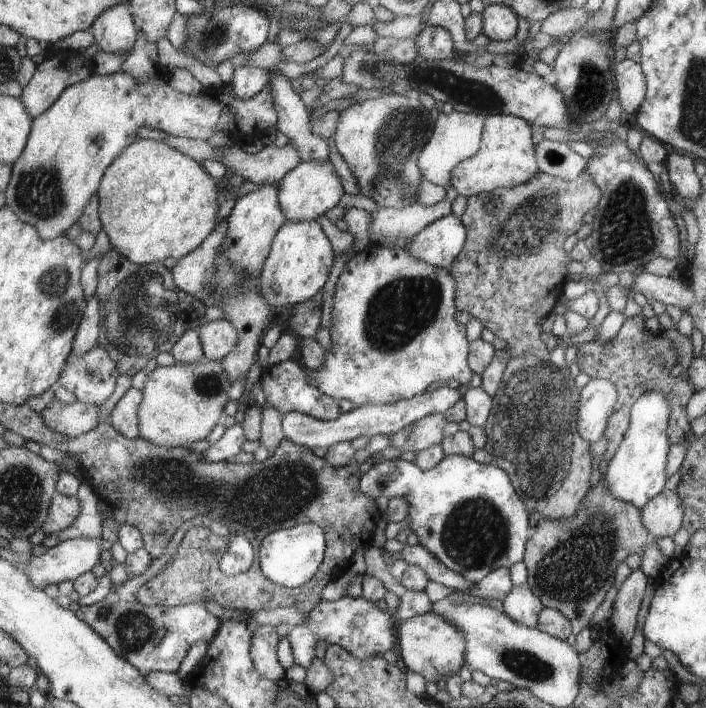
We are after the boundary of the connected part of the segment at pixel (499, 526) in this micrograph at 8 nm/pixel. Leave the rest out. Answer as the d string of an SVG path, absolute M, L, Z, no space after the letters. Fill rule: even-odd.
M445 456L431 470L422 470L414 462L401 459L376 463L361 476L361 490L370 499L385 497L404 498L411 506L405 516L410 520L408 532L418 536L418 542L432 556L440 559L446 567L466 578L468 582L479 582L498 568L510 569L525 560L528 548L528 510L512 480L501 467L480 464L466 456Z

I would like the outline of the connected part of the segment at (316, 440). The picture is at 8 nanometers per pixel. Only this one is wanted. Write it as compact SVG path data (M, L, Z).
M443 386L434 392L425 392L422 395L410 399L403 399L394 404L364 404L356 406L352 411L343 413L336 420L322 421L300 412L291 411L282 418L282 432L284 438L300 446L314 448L330 448L342 441L358 442L374 435L392 436L408 425L435 413L444 413L450 406L456 404L456 400L463 398L457 389Z

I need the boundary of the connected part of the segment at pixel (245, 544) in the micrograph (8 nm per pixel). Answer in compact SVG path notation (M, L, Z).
M238 534L233 536L232 548L218 560L218 570L225 575L238 575L255 563L256 550L242 534Z

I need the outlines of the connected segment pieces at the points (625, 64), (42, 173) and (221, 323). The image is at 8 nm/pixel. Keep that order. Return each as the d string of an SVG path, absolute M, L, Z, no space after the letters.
M625 59L615 62L614 74L618 76L618 101L622 110L635 114L646 98L646 80L640 63Z
M118 70L117 72L114 72L114 74L106 75L100 75L95 72L90 74L86 80L82 80L81 82L66 88L60 98L54 102L53 106L50 106L44 114L34 119L33 130L29 136L29 141L26 142L25 151L22 156L18 158L17 162L12 164L12 176L10 178L8 188L5 191L5 206L8 206L12 208L13 211L16 211L17 216L22 220L22 222L29 223L31 226L36 227L37 230L41 232L42 238L56 238L56 236L64 235L64 232L67 232L68 228L76 222L76 218L81 218L82 214L85 213L86 207L90 204L90 201L97 196L97 192L101 188L101 182L103 181L106 170L113 165L113 162L116 161L126 149L129 149L129 147L139 139L137 137L137 133L140 128L152 128L166 132L174 137L185 137L198 141L208 141L216 133L224 131L228 132L228 134L236 138L236 140L245 141L252 137L260 138L261 136L264 136L270 128L277 125L277 110L273 104L273 91L269 85L267 85L259 94L256 94L256 96L250 99L238 98L232 88L224 86L223 93L219 93L217 98L220 98L220 100L216 100L216 98L207 96L204 93L200 93L198 96L181 94L175 88L170 86L167 81L167 75L159 75L158 78L153 75L150 76L150 80L147 82L142 82L141 80L134 80L130 74L126 74L123 70Z
M228 319L210 321L197 329L206 359L222 361L240 341L237 328Z

